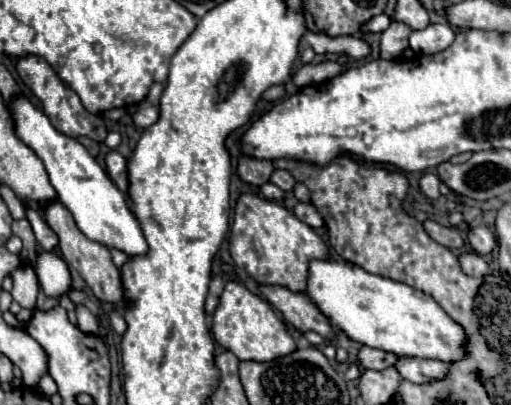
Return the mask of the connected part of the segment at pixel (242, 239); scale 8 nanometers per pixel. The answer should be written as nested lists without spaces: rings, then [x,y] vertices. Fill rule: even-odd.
[[[242,193],[236,201],[234,223],[230,227],[230,255],[236,267],[244,269],[256,283],[282,285],[302,293],[306,289],[310,259],[326,259],[328,249],[312,227],[280,203],[266,201],[256,193]]]

